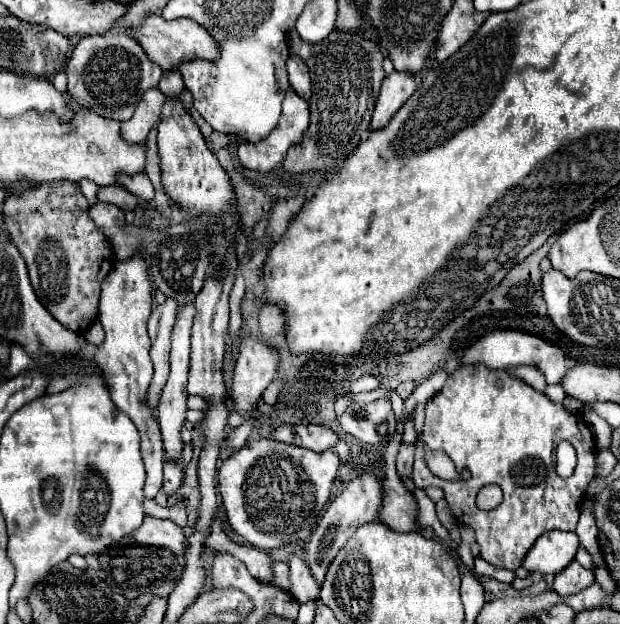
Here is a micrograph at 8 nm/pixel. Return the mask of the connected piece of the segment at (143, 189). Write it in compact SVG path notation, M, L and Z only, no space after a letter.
M118 173L116 175L116 185L126 189L128 193L132 193L140 201L152 201L154 199L154 187L152 187L150 179L144 173L138 173L134 177Z

